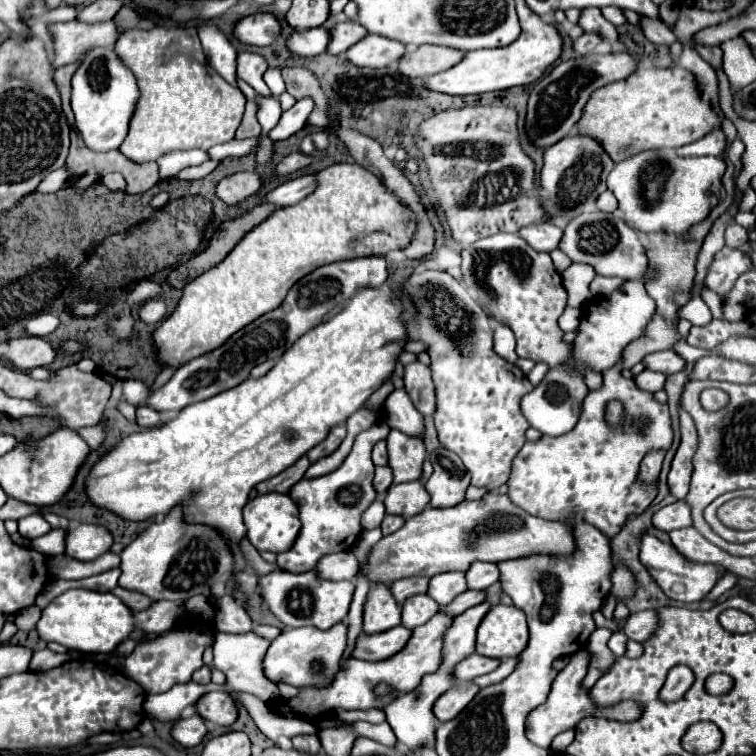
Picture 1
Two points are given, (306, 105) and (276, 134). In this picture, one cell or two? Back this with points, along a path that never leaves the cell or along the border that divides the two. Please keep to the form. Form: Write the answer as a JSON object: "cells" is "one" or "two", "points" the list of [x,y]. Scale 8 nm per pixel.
{"cells":"one","points":[[283,132]]}

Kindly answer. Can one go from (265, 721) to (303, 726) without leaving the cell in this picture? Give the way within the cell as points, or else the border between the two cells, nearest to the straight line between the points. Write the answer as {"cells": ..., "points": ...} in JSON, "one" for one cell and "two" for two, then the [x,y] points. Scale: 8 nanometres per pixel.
{"cells":"one","points":[[284,723]]}

